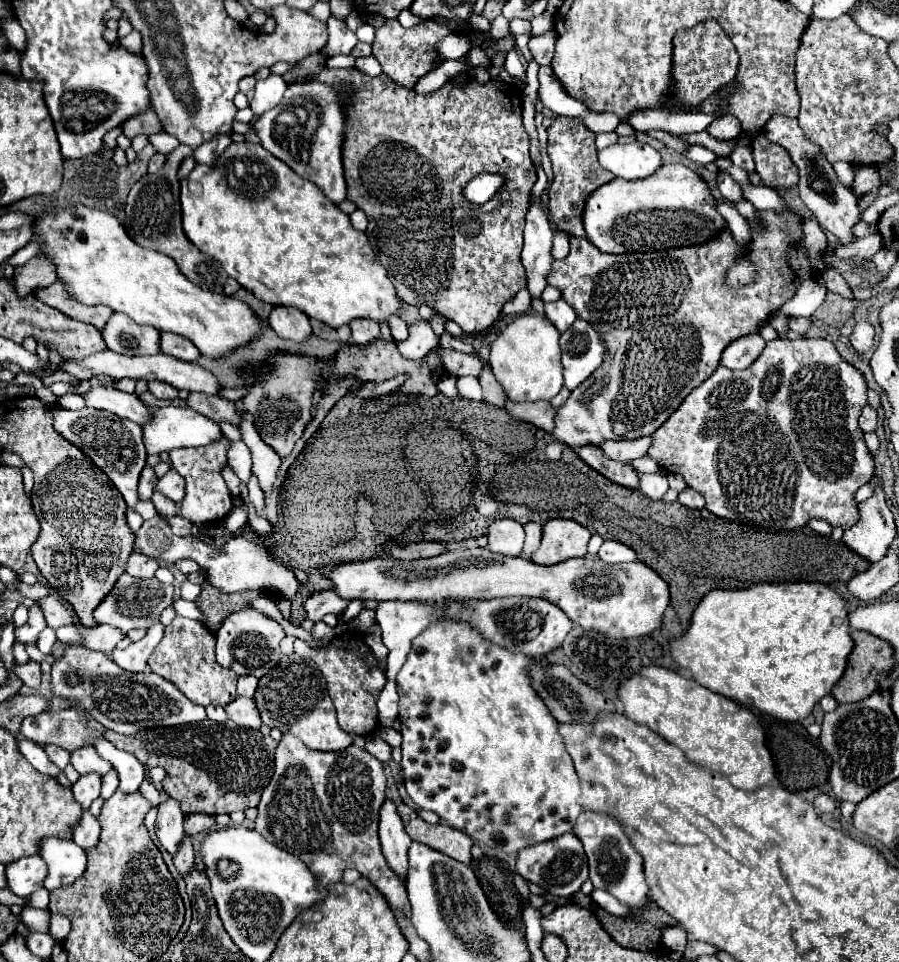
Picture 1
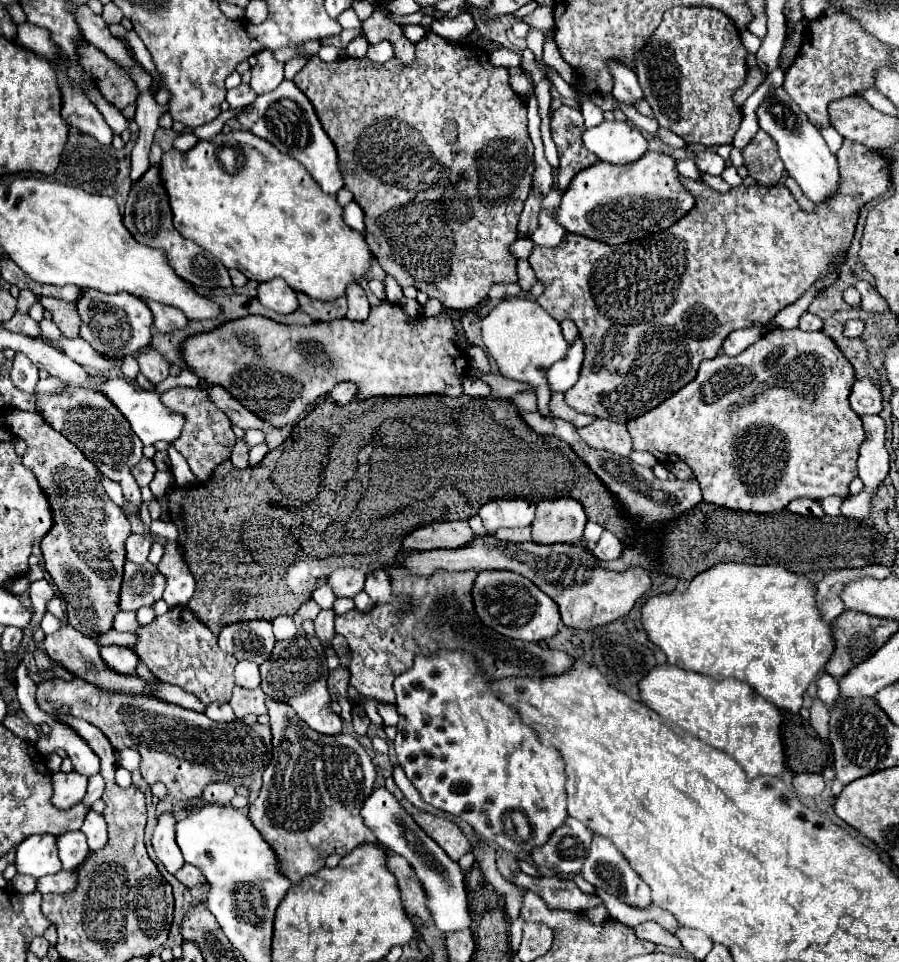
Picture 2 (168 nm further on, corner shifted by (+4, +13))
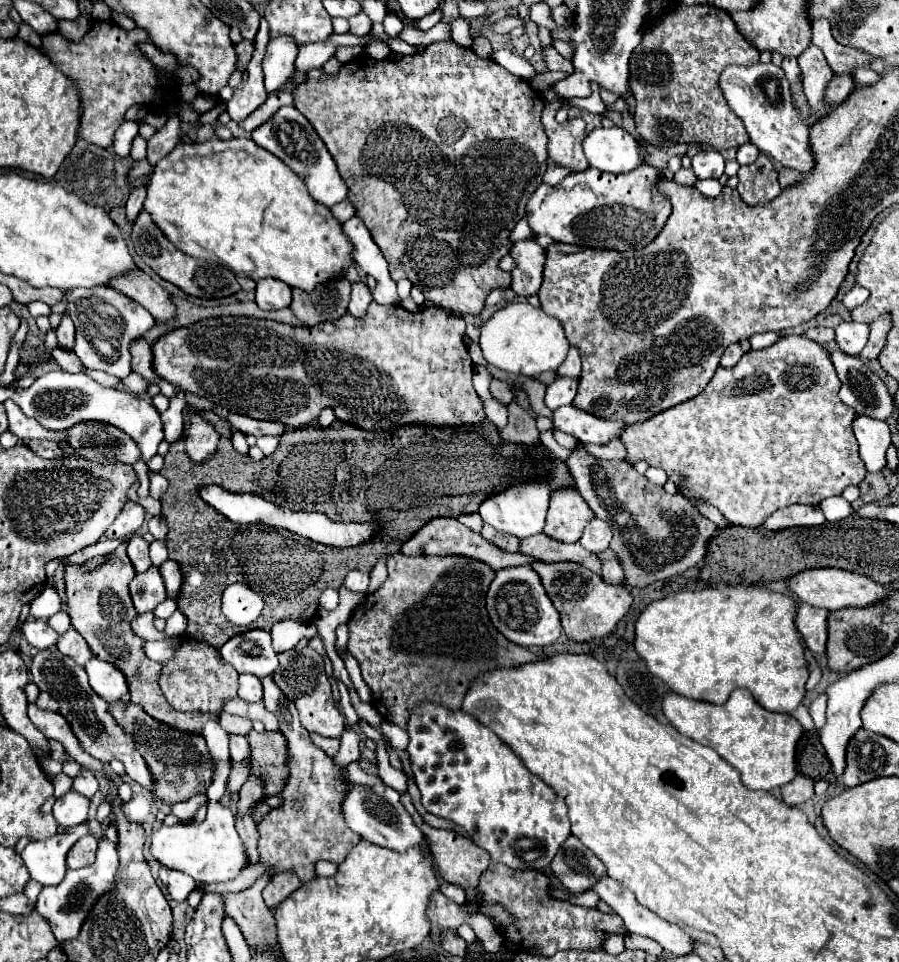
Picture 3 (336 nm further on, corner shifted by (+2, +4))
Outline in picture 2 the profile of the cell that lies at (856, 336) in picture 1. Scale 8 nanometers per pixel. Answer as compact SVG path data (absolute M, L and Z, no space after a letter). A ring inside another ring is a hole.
M849 320L843 328L843 336L845 338L859 338L863 334L863 328L865 328L865 324L861 320Z

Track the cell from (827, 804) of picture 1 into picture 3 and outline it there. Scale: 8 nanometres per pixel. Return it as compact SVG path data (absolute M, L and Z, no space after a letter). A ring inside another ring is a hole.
M797 775L791 783L781 787L781 793L787 805L801 805L803 801L813 797L813 781L809 777Z

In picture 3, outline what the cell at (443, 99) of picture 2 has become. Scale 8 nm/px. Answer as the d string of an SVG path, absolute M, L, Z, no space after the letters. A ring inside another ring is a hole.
M431 43L421 53L407 57L401 63L395 63L393 59L377 61L369 55L359 55L357 59L341 65L339 73L335 75L329 75L323 69L311 69L307 73L307 81L293 91L293 105L311 121L317 135L323 139L325 147L333 155L339 173L349 187L347 199L353 203L357 215L363 219L373 241L385 255L393 281L409 279L415 287L423 291L427 303L459 315L481 313L481 309L485 307L485 297L493 289L511 285L511 273L499 269L499 261L511 251L511 231L515 223L523 217L529 197L543 183L549 159L547 135L541 123L543 101L537 97L537 93L529 87L525 79L509 73L493 59L477 57L469 47L461 47L457 43Z

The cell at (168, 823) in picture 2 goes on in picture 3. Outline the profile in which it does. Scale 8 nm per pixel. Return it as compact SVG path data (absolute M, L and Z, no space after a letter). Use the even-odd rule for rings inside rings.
M161 867L159 869L159 879L163 881L163 885L167 887L169 895L175 901L185 901L187 895L197 887L197 883L195 883L193 877L189 877L187 873L181 873L177 869L165 869L165 867Z

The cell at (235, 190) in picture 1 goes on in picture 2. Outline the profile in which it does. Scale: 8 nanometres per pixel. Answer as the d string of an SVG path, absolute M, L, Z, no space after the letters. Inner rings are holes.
M219 132L211 140L199 140L187 152L171 148L163 154L159 172L171 200L177 232L211 252L227 268L241 270L249 280L265 282L281 276L295 292L305 292L317 300L335 300L345 294L347 284L359 282L369 270L371 252L363 236L343 222L343 208L335 196L321 192L297 160L253 136L253 132Z

